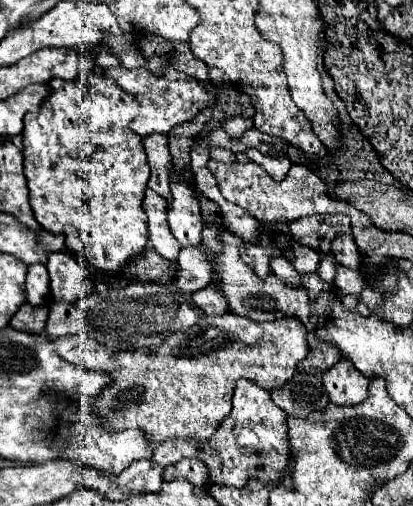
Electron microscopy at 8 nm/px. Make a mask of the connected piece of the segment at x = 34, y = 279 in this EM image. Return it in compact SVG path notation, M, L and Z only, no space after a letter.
M31 265L29 273L27 273L27 283L25 283L25 293L27 293L27 301L31 305L43 305L49 297L51 291L47 291L49 287L49 275L45 265Z

